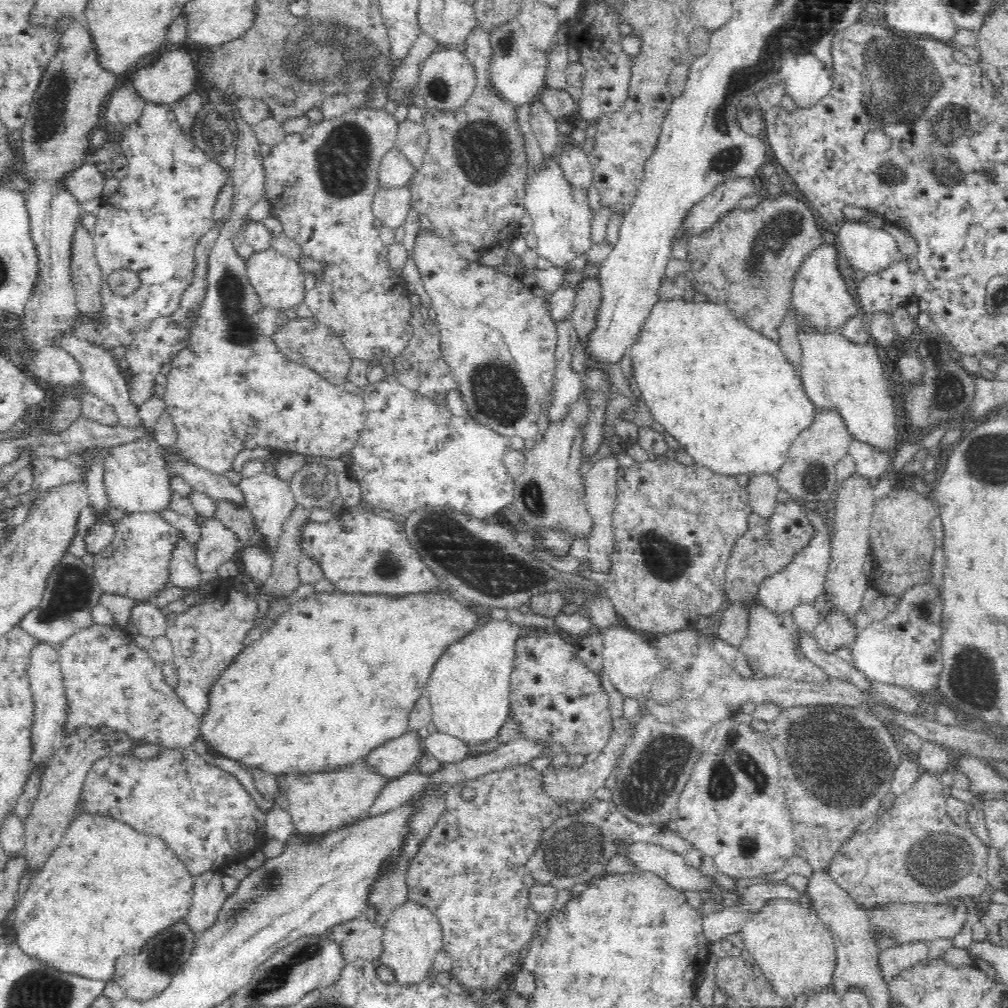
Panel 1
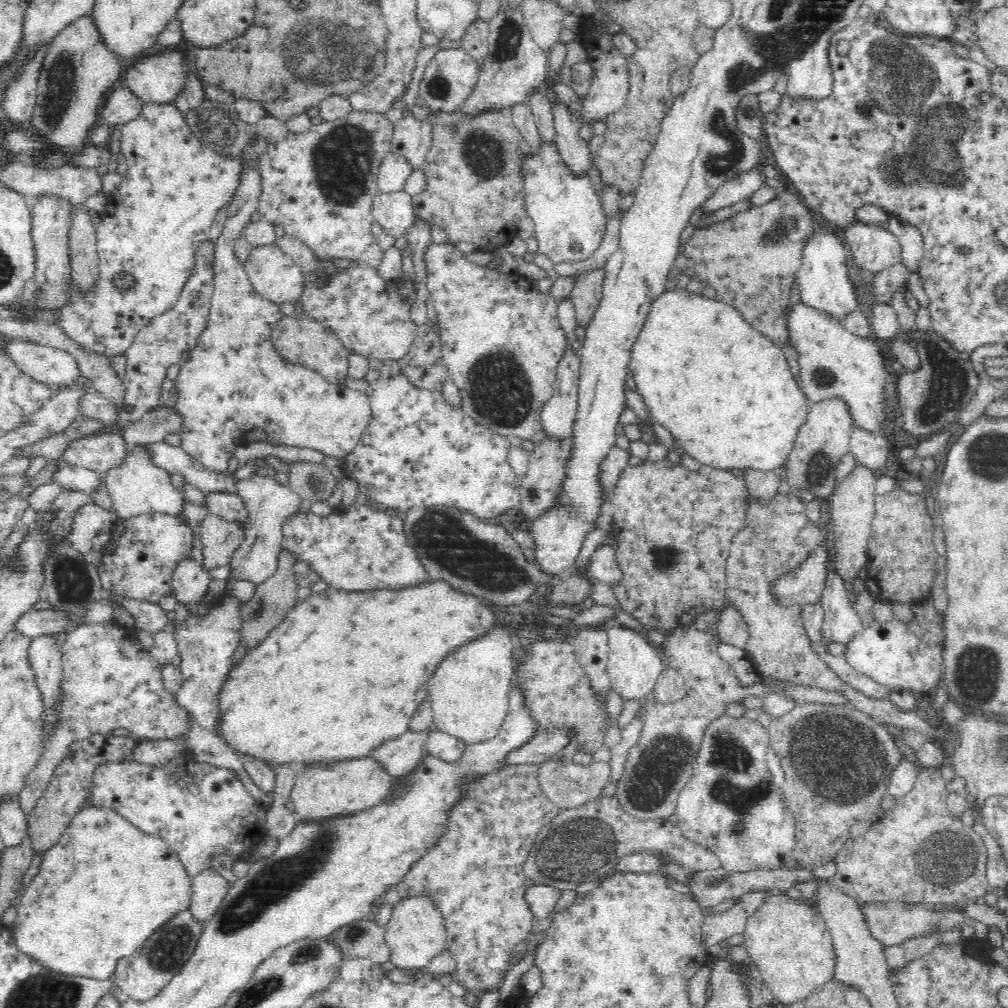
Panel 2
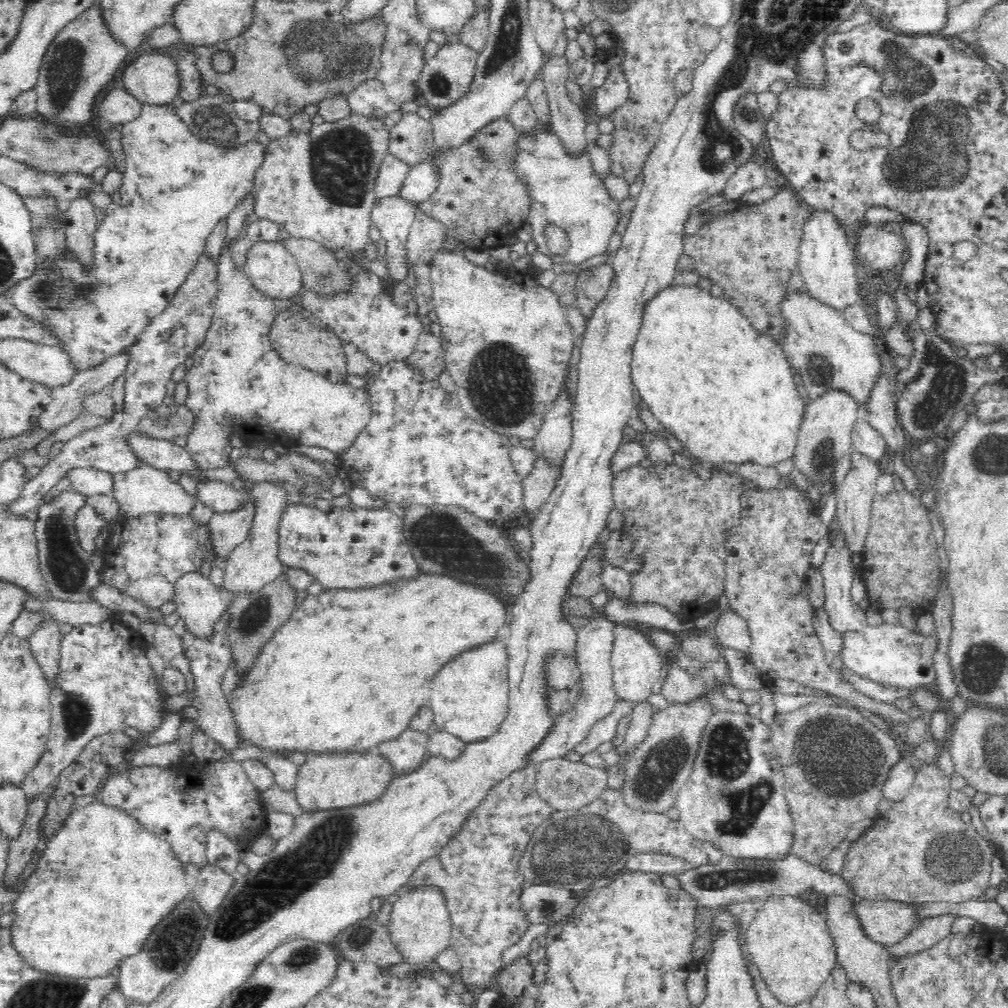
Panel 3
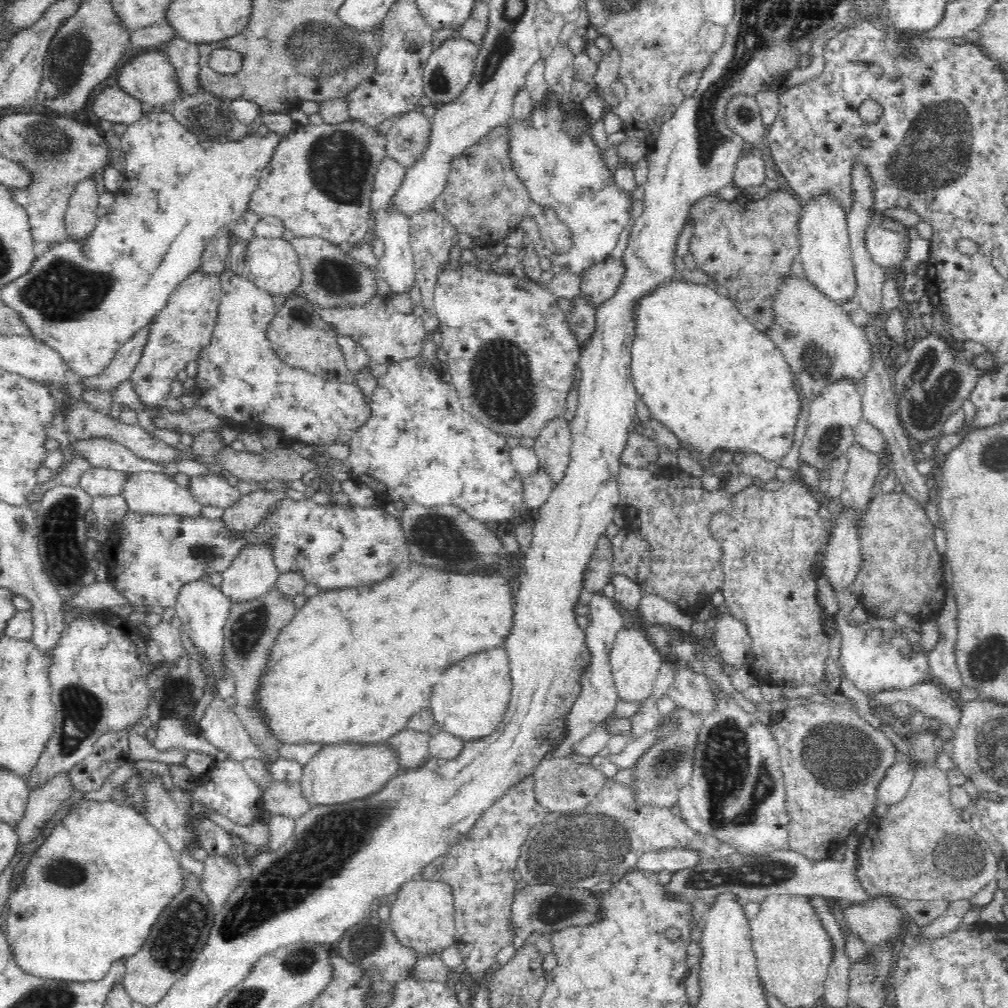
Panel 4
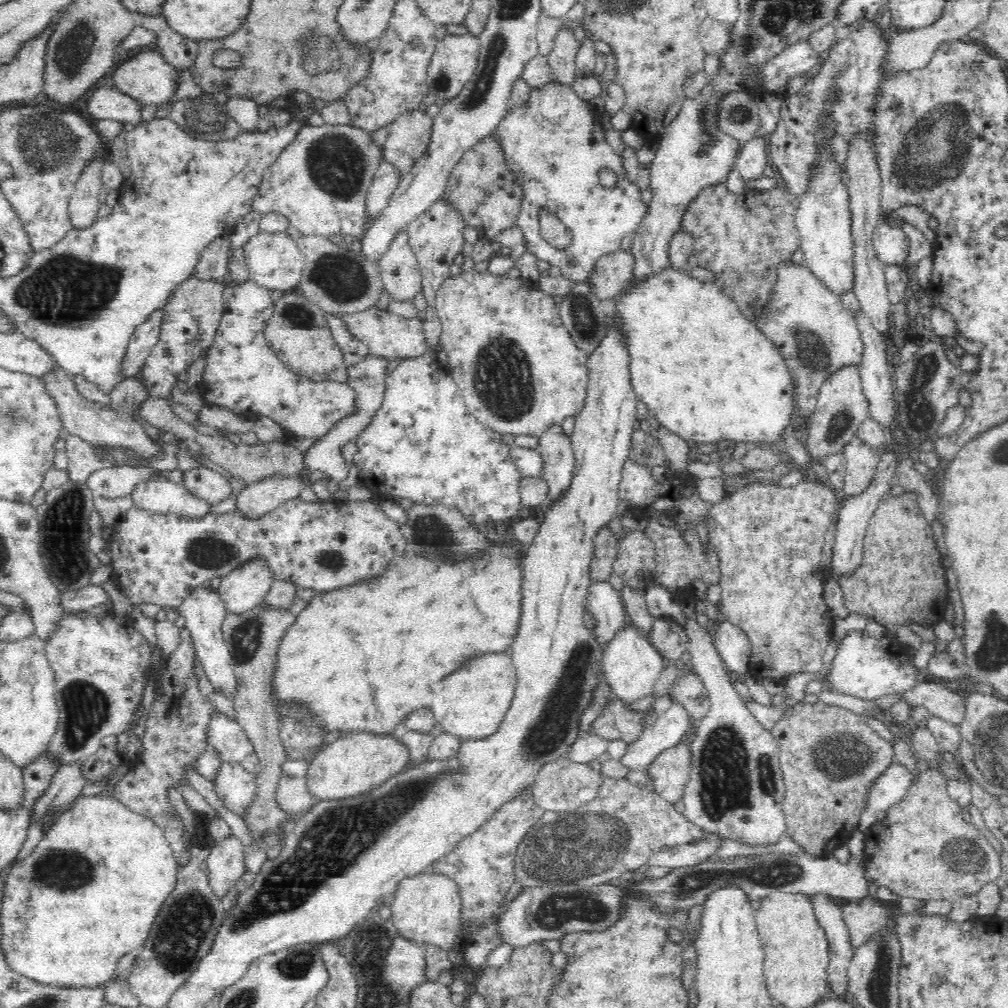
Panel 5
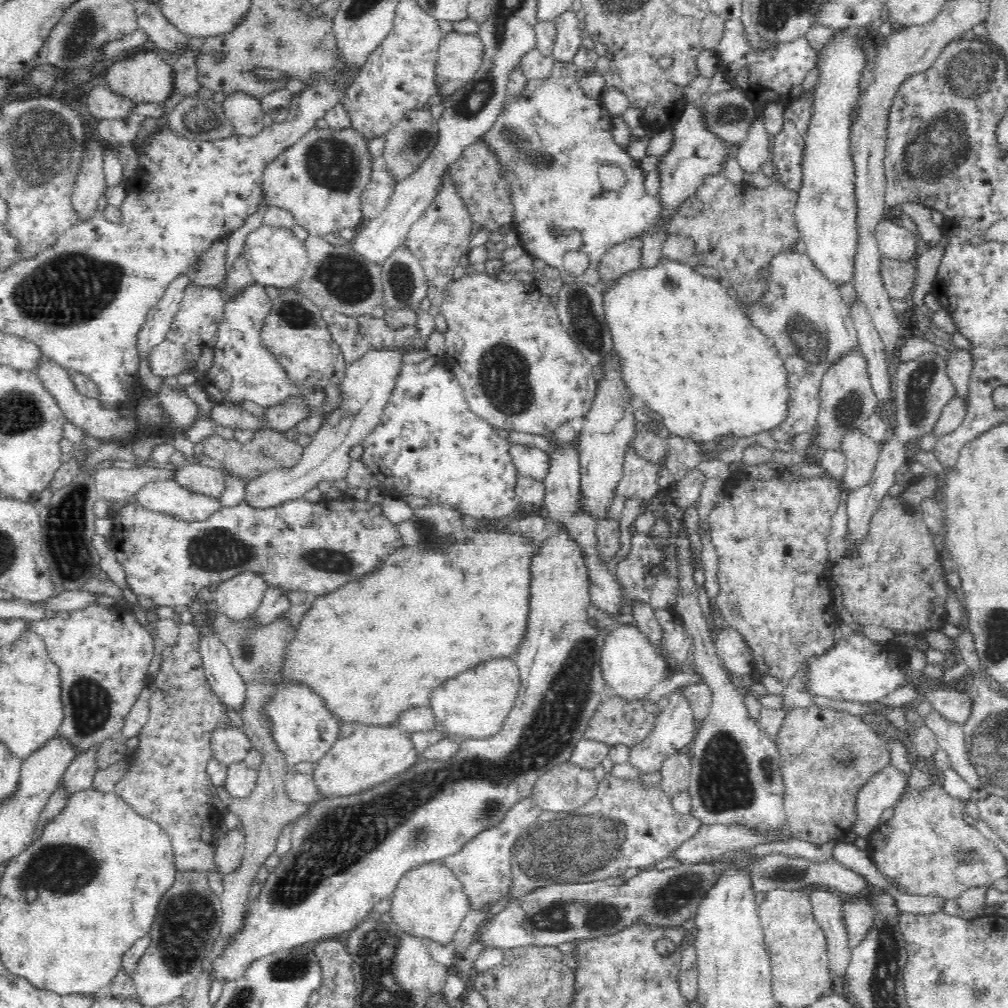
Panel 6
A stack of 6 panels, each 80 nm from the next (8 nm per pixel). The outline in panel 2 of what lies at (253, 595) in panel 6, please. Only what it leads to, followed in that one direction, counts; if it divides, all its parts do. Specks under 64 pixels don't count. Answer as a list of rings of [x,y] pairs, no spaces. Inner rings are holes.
[[[258,475],[246,480],[236,480],[236,489],[248,510],[248,525],[240,548],[230,560],[229,582],[248,580],[259,585],[269,579],[277,569],[278,555],[283,549],[283,528],[286,520],[303,505],[302,499],[286,483],[268,475]]]

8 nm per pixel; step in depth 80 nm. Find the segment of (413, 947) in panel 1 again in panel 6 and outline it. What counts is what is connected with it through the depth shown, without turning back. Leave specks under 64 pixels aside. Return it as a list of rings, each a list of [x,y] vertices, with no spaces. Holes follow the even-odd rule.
[[[436,862],[413,869],[402,876],[391,896],[388,919],[400,931],[416,939],[430,938],[442,944],[442,949],[450,949],[454,936],[468,912],[468,899],[461,891],[460,881],[442,862]]]

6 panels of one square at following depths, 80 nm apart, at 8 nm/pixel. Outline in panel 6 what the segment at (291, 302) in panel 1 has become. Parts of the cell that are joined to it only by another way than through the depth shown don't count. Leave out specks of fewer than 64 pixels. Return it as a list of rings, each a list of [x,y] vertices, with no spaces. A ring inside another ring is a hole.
[[[264,224],[252,230],[246,237],[243,255],[256,283],[274,288],[295,289],[307,266],[307,254],[302,241],[291,229],[272,228]]]

